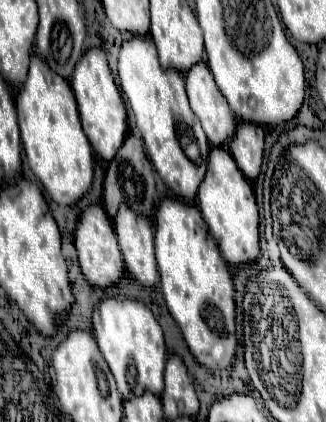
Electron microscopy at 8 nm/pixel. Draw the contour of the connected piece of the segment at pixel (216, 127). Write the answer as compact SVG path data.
M197 62L187 74L187 96L193 112L203 124L203 130L213 146L223 146L235 130L235 116L227 98L215 84L215 78L205 62Z

